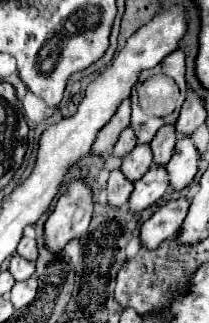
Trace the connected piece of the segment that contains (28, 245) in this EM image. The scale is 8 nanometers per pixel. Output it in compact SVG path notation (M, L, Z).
M23 236L21 242L19 242L19 246L17 246L17 254L23 256L25 260L35 262L35 260L37 260L37 244L35 244L35 240Z

